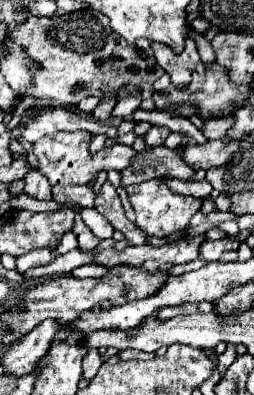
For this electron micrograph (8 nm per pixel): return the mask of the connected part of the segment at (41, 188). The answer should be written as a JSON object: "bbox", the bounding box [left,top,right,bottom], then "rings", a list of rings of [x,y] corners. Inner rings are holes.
{"bbox":[25,169,51,199],"rings":[[[31,169],[25,177],[25,195],[33,199],[51,199],[51,185],[41,171]]]}

